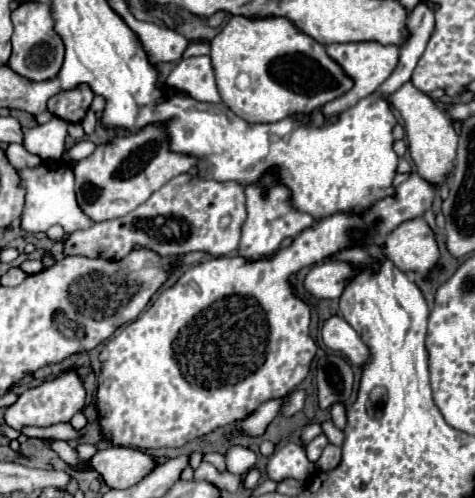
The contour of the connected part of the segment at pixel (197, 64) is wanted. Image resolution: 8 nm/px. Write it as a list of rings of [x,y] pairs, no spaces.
[[[202,55],[182,59],[166,79],[166,93],[190,93],[196,101],[218,103],[220,93],[210,57]]]

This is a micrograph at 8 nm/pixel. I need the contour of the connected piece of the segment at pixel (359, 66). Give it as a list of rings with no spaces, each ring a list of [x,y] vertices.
[[[366,41],[366,43],[334,43],[326,45],[326,53],[342,65],[342,71],[354,81],[352,89],[348,89],[338,101],[330,101],[330,105],[322,105],[322,109],[316,109],[314,113],[342,113],[342,109],[350,109],[350,105],[356,105],[362,97],[368,97],[370,93],[376,91],[378,85],[382,85],[394,67],[398,65],[398,47],[394,45],[380,45],[376,41]]]

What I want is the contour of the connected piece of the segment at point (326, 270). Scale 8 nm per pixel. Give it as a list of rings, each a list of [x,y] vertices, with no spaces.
[[[324,261],[316,265],[306,275],[306,289],[314,297],[320,299],[338,299],[342,295],[342,285],[346,285],[346,277],[350,277],[354,269],[350,265],[342,265],[342,261]]]

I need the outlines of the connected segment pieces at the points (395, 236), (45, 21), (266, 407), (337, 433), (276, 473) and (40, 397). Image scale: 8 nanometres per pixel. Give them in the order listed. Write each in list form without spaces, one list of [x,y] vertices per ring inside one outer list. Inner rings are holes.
[[[422,217],[404,221],[398,229],[394,229],[394,233],[388,233],[380,251],[400,271],[420,273],[430,271],[440,255],[434,233]]]
[[[22,1],[12,11],[14,35],[12,35],[12,55],[6,63],[14,73],[26,77],[28,81],[50,81],[54,79],[64,61],[64,43],[54,31],[54,17],[50,3],[36,3],[36,1]]]
[[[280,397],[280,399],[270,399],[266,403],[262,403],[244,423],[242,423],[242,431],[248,435],[262,435],[266,431],[266,425],[280,413],[280,409],[288,405],[288,397]]]
[[[332,421],[322,423],[322,429],[324,429],[324,435],[328,437],[330,443],[334,443],[334,445],[342,445],[344,443],[344,433],[338,427],[334,427]]]
[[[288,443],[268,457],[266,469],[270,479],[274,481],[284,481],[284,479],[306,481],[316,471],[316,465],[306,457],[306,449],[302,445]]]
[[[70,371],[62,375],[62,381],[50,379],[38,387],[24,391],[18,397],[18,403],[8,407],[8,425],[14,429],[22,429],[22,427],[50,427],[56,423],[68,423],[72,415],[82,411],[84,403],[86,403],[86,389],[82,377],[76,371]]]

